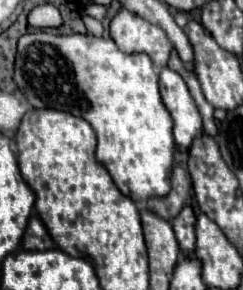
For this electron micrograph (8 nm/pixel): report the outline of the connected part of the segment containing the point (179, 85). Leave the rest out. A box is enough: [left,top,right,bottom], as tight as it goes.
[160,66,202,152]

